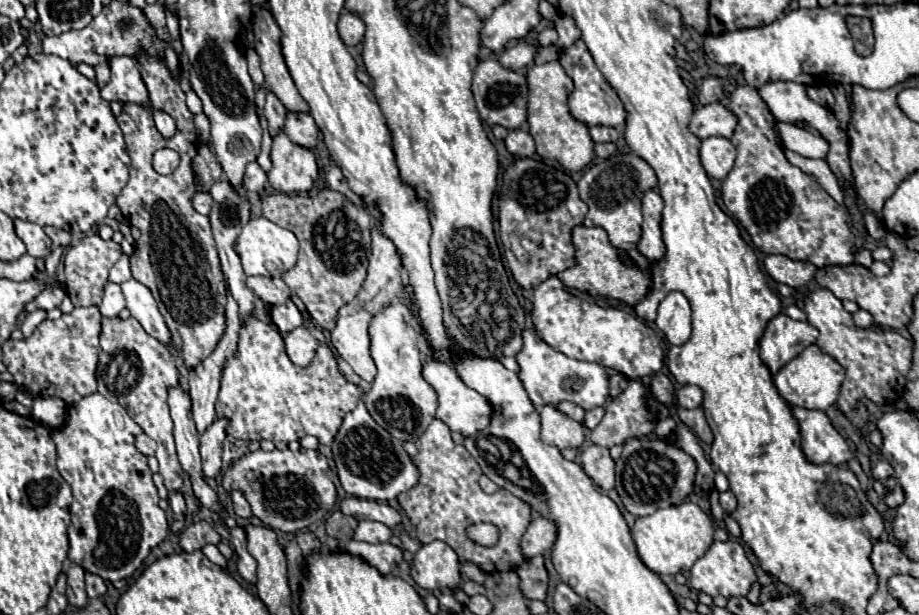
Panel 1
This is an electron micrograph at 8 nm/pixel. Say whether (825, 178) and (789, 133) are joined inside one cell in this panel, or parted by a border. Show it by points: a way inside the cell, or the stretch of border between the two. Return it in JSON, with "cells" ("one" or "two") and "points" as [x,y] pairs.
{"cells":"two","points":[[783,149],[792,150],[792,152],[798,153],[800,154],[800,156],[805,156],[806,158],[827,159]]}

